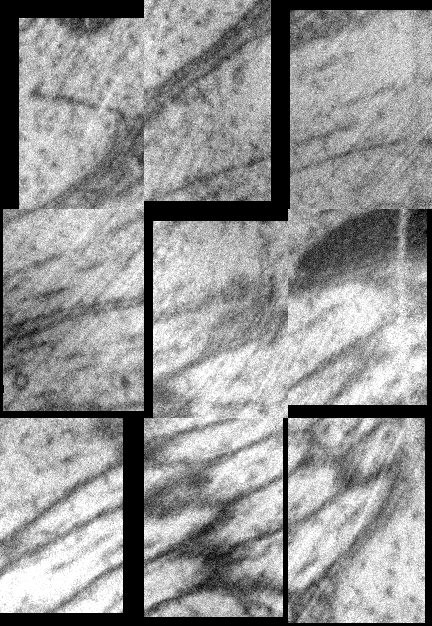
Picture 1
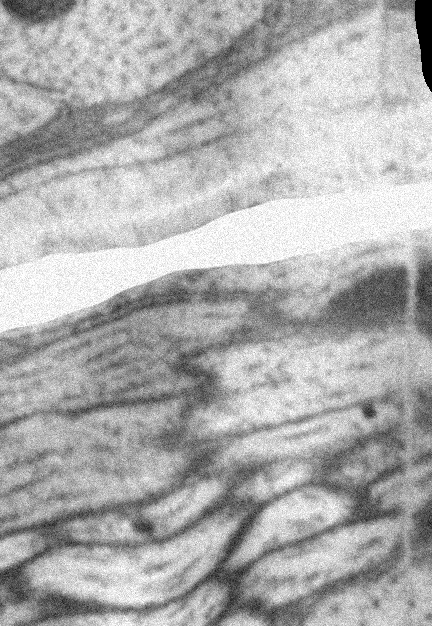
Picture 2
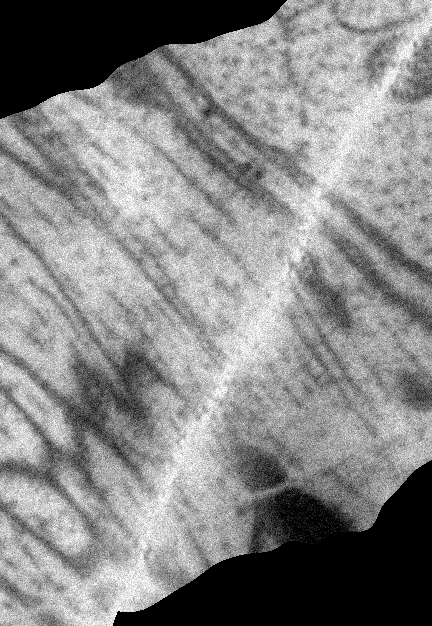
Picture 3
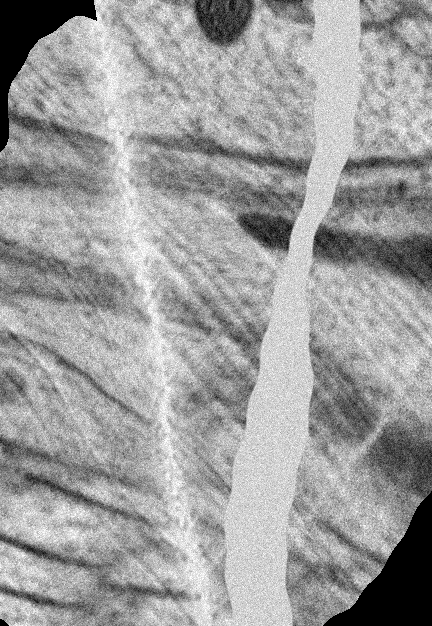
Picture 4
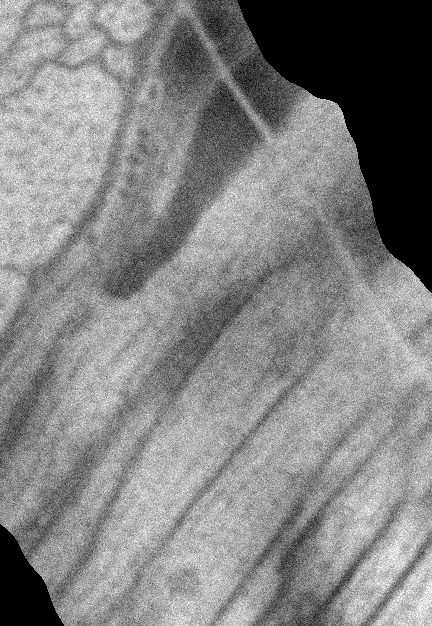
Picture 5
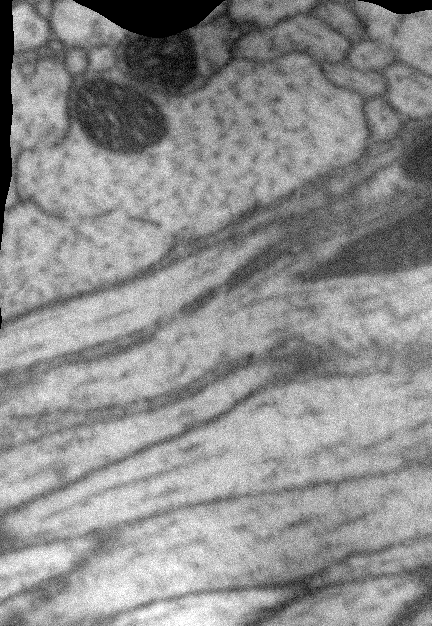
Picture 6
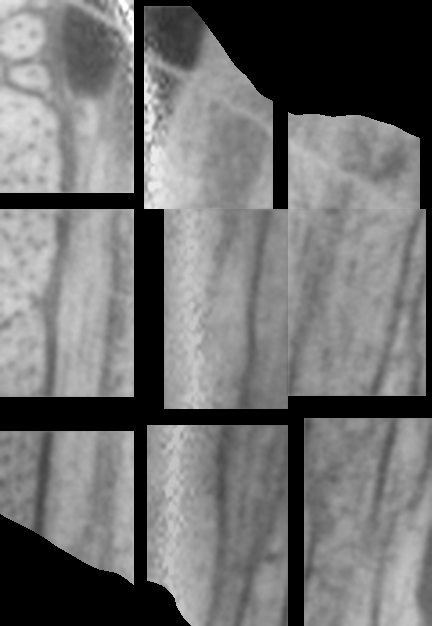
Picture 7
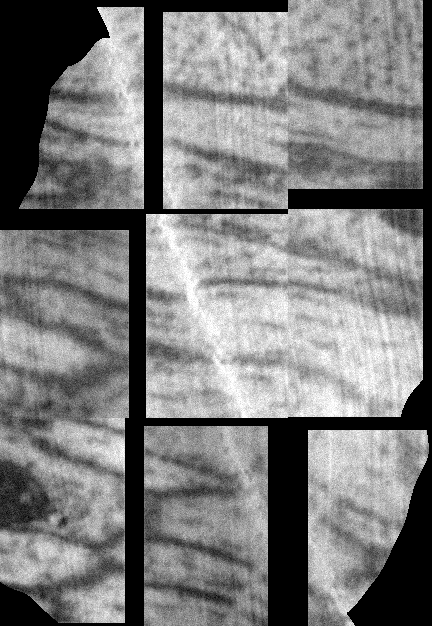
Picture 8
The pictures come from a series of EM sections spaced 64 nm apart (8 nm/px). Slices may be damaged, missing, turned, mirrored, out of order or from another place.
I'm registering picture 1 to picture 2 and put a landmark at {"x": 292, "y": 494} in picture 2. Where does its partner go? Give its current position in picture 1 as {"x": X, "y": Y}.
{"x": 310, "y": 463}

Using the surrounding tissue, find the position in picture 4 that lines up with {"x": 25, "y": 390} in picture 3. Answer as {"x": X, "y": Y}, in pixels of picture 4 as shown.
{"x": 67, "y": 475}

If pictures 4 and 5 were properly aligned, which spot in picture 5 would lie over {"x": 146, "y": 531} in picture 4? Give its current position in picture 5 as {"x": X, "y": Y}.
{"x": 372, "y": 471}

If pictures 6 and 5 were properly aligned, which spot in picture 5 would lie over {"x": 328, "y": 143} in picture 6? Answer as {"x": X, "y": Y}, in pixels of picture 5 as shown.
{"x": 105, "y": 115}

